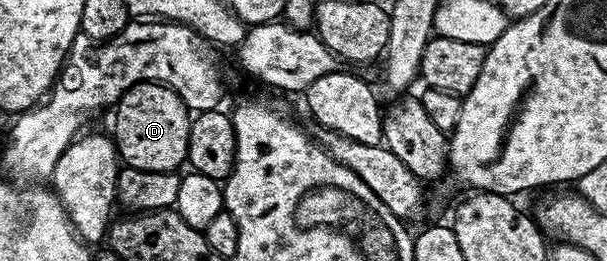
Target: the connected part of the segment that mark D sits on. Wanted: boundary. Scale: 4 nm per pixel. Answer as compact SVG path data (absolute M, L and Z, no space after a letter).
M141 82L137 86L132 86L117 103L115 113L117 113L117 123L114 124L112 133L115 135L117 153L124 165L147 172L180 171L181 165L183 167L186 165L189 157L191 112L171 87L160 86L158 82Z

